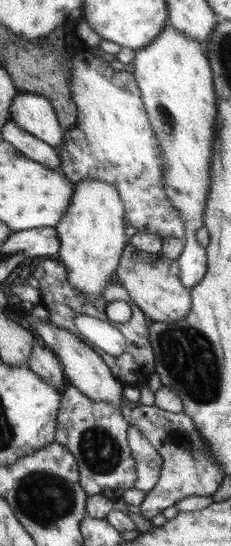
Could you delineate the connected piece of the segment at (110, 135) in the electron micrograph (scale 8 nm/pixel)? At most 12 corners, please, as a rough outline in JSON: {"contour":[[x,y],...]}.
{"contour":[[78,49],[74,184],[116,187],[128,226],[184,239],[133,74]]}

